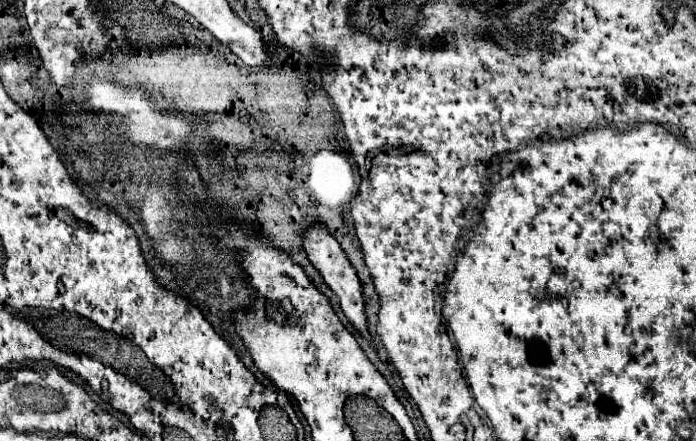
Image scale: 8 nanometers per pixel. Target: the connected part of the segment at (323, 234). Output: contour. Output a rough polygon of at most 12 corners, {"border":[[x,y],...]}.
{"border":[[316,225],[304,249],[360,335],[372,343],[362,283],[338,241]]}

